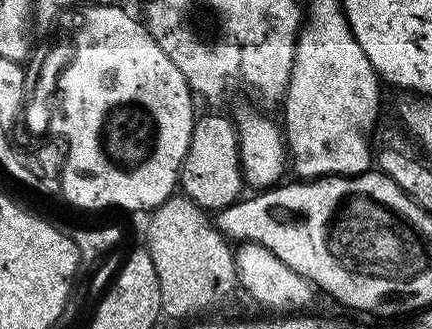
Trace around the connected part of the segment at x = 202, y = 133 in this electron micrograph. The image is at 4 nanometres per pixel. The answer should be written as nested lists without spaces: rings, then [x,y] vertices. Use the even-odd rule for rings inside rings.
[[[199,113],[194,119],[190,143],[182,161],[180,190],[207,212],[217,212],[239,201],[244,190],[242,161],[238,155],[238,134],[233,121],[222,114]]]

